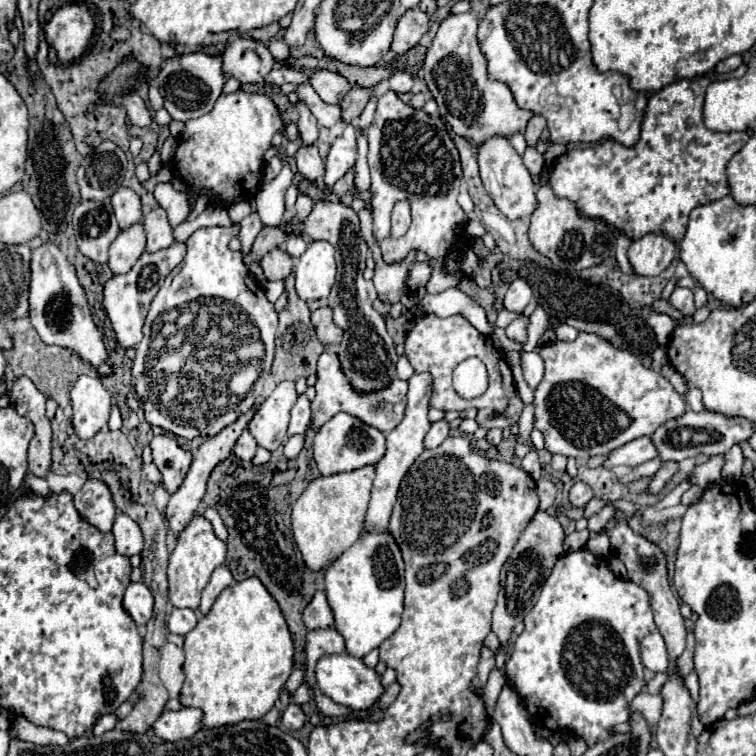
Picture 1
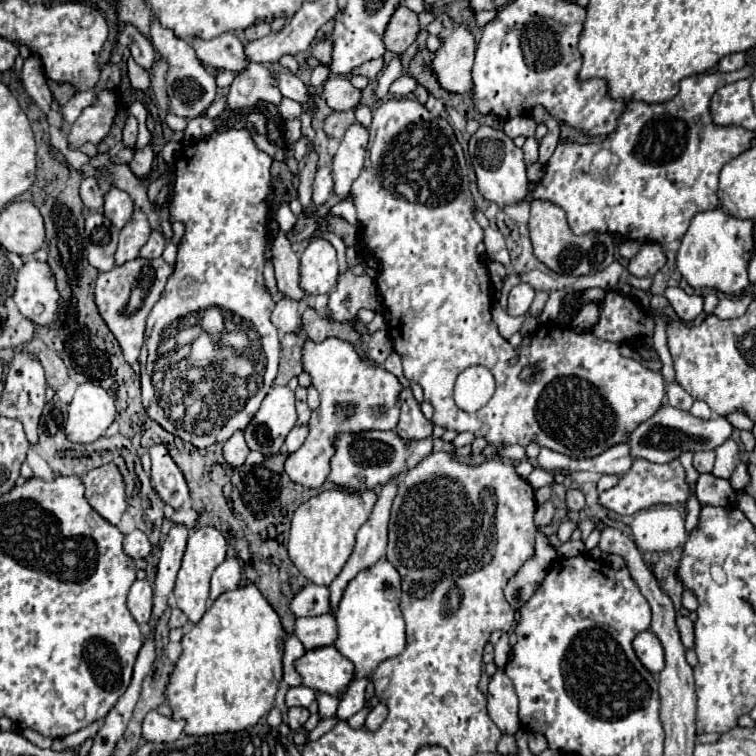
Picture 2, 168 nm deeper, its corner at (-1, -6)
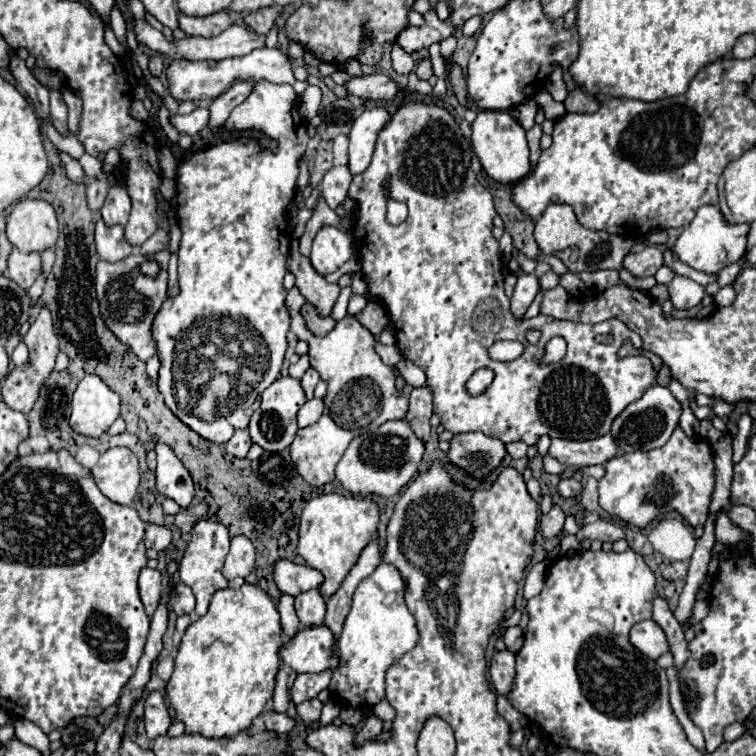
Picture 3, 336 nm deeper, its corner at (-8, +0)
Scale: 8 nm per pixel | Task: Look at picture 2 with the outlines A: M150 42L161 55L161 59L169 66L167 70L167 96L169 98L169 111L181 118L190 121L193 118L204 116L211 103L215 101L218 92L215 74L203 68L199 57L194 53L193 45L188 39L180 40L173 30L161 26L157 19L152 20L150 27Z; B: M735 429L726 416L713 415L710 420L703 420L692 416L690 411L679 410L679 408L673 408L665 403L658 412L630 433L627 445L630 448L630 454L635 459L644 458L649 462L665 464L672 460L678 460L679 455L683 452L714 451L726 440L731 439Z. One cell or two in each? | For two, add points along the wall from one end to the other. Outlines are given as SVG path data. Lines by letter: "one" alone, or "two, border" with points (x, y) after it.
A: one
B: one

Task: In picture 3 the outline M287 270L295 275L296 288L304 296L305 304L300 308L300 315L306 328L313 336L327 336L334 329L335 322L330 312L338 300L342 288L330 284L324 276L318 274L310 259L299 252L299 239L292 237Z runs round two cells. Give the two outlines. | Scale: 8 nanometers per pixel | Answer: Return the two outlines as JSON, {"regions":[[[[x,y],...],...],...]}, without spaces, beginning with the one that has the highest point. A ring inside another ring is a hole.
{"regions":[[[[292,237],[287,270],[295,275],[296,288],[300,290],[305,301],[314,306],[320,317],[330,317],[330,312],[338,300],[342,288],[338,284],[330,284],[324,276],[318,274],[310,259],[299,252],[299,239]]],[[[308,301],[300,308],[300,315],[306,324],[306,328],[313,336],[327,336],[334,329],[335,322],[331,317],[320,317],[316,309]]]]}

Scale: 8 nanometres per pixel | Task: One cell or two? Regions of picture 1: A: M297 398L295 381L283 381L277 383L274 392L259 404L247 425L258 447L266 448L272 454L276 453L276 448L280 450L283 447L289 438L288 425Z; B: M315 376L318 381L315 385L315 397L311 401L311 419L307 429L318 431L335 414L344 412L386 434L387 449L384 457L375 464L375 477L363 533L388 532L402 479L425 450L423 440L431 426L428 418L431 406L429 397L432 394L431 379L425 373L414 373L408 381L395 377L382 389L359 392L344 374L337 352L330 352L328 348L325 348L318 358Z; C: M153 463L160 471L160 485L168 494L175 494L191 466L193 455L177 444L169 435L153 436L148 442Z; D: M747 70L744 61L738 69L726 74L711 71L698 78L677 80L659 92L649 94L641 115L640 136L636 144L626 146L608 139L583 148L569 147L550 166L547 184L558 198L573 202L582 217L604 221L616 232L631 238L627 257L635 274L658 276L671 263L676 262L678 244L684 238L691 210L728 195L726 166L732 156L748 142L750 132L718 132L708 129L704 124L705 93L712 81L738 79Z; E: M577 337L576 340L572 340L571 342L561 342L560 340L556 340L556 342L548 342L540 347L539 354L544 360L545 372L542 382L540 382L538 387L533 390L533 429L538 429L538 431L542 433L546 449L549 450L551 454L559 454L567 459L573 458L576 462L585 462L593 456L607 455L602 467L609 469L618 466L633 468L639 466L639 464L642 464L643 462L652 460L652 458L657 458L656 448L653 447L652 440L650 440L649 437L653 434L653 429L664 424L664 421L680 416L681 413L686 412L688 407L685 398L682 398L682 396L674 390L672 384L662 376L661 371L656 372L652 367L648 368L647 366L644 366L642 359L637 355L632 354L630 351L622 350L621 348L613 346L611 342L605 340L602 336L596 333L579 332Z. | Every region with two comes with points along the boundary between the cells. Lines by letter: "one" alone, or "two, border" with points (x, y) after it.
A: one
B: two, border (408, 381), (403, 418), (391, 430), (385, 433)
C: one
D: two, border (632, 241), (646, 233), (661, 233), (677, 244)
E: two, border (649, 436), (644, 435), (631, 439), (612, 449), (607, 455)

